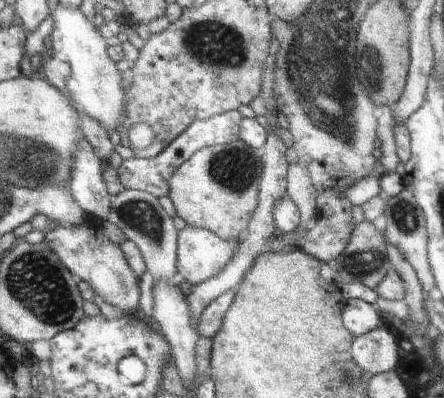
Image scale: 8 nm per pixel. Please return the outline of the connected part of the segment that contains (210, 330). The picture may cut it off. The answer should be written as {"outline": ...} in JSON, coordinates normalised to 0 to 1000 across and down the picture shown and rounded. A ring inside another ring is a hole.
{"outline":[[[536,721],[514,729],[482,756],[475,756],[475,761],[453,781],[453,791],[444,799],[441,822],[441,834],[448,837],[450,847],[482,854],[484,842],[498,832],[500,809],[534,734]]]}

